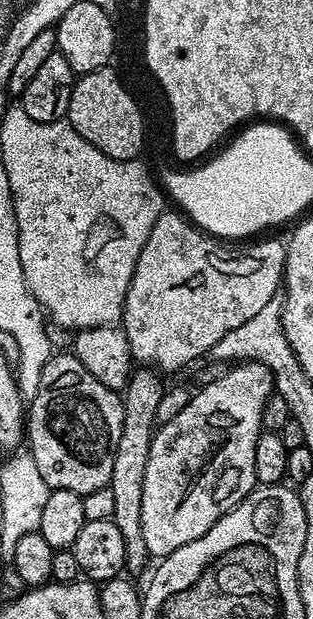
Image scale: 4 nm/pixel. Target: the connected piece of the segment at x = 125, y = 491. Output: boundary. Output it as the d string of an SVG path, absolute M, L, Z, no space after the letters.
M137 367L123 390L123 431L119 431L119 447L115 447L115 463L111 467L108 488L115 499L115 511L111 520L119 527L125 552L125 569L137 573L150 560L147 543L143 539L143 475L147 475L147 455L155 432L155 411L159 411L159 399L163 399L166 386L161 385L162 374Z

